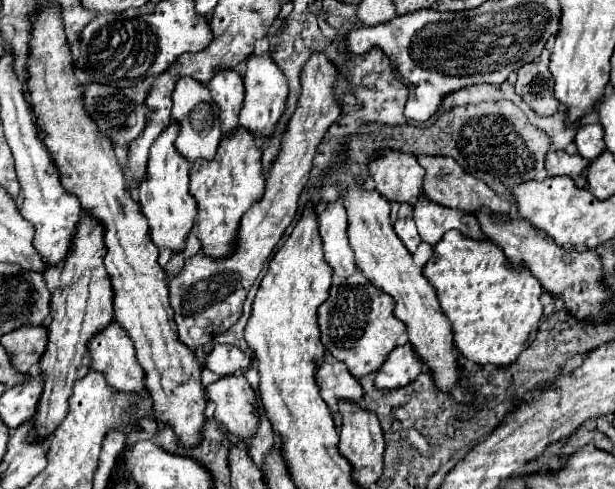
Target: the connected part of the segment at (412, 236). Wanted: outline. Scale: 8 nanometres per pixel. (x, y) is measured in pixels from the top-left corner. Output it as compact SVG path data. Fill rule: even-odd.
M407 217L407 219L397 219L397 221L395 221L395 233L397 233L399 239L405 243L405 247L407 247L411 253L415 253L417 245L421 243L421 239L419 239L419 233L417 233L417 227L415 227L413 219L411 219L411 217Z

